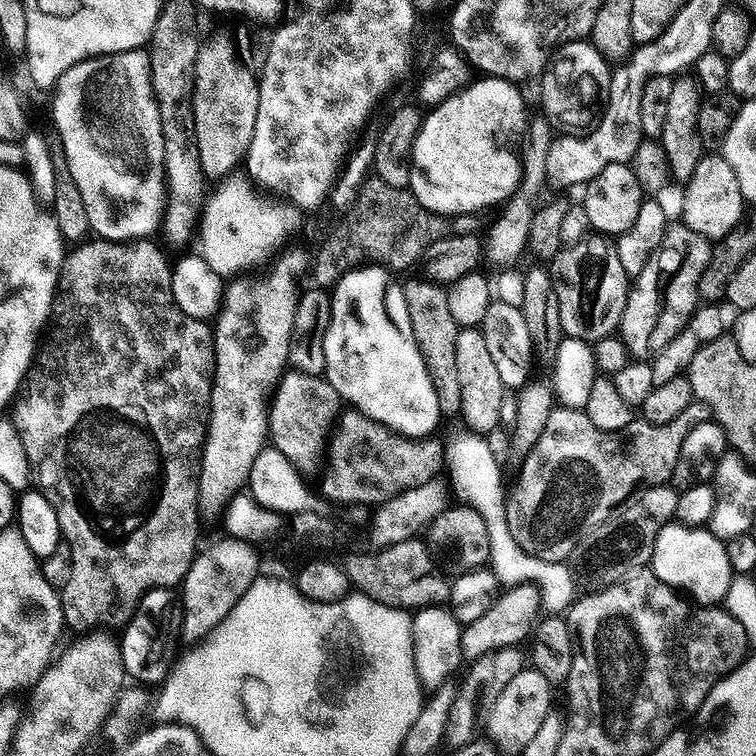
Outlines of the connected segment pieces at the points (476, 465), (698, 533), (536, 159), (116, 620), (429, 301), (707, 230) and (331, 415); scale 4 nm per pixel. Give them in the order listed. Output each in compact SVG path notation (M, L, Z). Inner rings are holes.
M480 434L471 435L454 437L452 441L447 442L444 449L446 476L448 472L449 478L452 479L452 488L456 491L455 499L482 514L486 530L490 530L490 546L494 549L494 571L500 585L533 583L540 589L543 611L548 614L563 613L577 595L577 581L574 579L573 569L561 567L560 576L552 576L554 565L526 554L526 550L522 550L522 546L514 542L514 534L510 534L510 522L506 522L506 484L500 481L500 464L496 461L491 446L484 441L487 439Z
M673 522L658 530L650 567L658 579L687 594L695 603L716 606L723 601L726 590L730 590L734 575L724 546L725 541L718 539L707 527Z
M538 114L526 124L526 131L518 144L520 153L520 181L516 189L512 191L512 197L504 201L499 209L500 217L493 222L486 236L486 252L489 257L500 263L500 266L512 266L517 262L520 254L524 254L528 246L530 234L530 222L534 222L534 214L541 199L540 191L546 188L546 157L554 139L554 128L543 115ZM553 130L553 132L552 132ZM537 199L537 200L536 200Z
M151 239L133 240L131 242L82 242L64 257L64 264L60 267L60 277L56 283L56 297L52 299L52 315L42 333L42 339L36 350L36 358L28 367L28 373L20 383L20 390L16 393L16 399L10 405L10 418L18 430L18 438L22 438L22 447L26 450L26 458L31 475L34 477L35 487L48 499L50 506L58 514L58 526L66 551L70 554L72 565L70 566L70 578L59 589L60 605L64 615L65 625L73 628L76 634L88 634L93 630L115 630L123 629L124 625L135 615L136 607L140 599L152 588L175 589L183 584L184 575L190 570L192 560L196 557L198 545L196 539L200 536L200 455L204 452L204 438L208 431L208 407L210 406L210 390L212 389L212 370L216 366L216 355L214 354L214 342L212 341L213 325L208 320L199 320L184 314L179 306L175 304L174 294L171 293L171 269L170 260L164 257L164 252L156 244L151 244Z
M408 280L404 284L404 308L408 311L407 327L418 342L418 350L426 362L430 382L434 382L434 394L438 394L438 406L441 417L456 416L462 406L462 390L458 383L458 365L454 358L454 342L458 342L460 325L454 322L450 314L450 305L446 303L447 291L435 280Z
M705 154L700 157L698 166L694 166L694 174L690 174L688 183L683 185L684 201L680 204L682 222L694 230L694 234L702 234L709 242L722 239L744 217L746 201L742 194L742 186L738 186L738 177L734 175L734 166L726 162L723 154Z
M285 371L280 377L280 383L275 385L267 405L271 447L277 448L295 466L312 463L316 458L314 448L319 444L320 436L325 437L329 433L341 402L340 395L324 376Z

